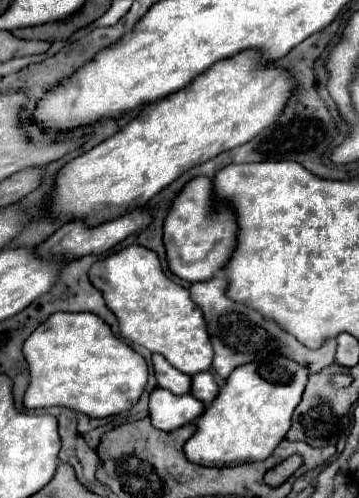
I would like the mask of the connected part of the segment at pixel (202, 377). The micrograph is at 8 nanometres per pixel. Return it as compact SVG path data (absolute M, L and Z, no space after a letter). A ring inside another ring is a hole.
M199 372L191 378L191 394L197 400L201 400L203 404L213 402L213 398L217 396L217 390L219 390L219 386L215 384L211 372Z

